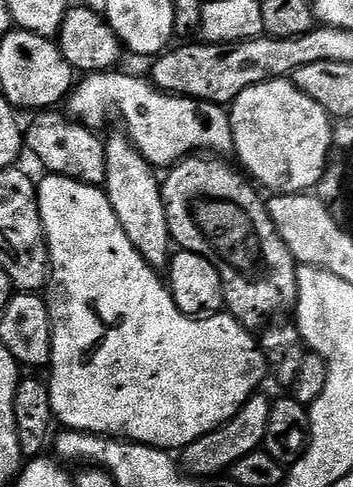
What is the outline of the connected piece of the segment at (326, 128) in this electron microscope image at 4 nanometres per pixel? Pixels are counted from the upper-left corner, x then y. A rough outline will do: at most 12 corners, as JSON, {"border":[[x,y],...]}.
{"border":[[291,79],[230,105],[234,156],[272,194],[323,177],[333,117]]}

